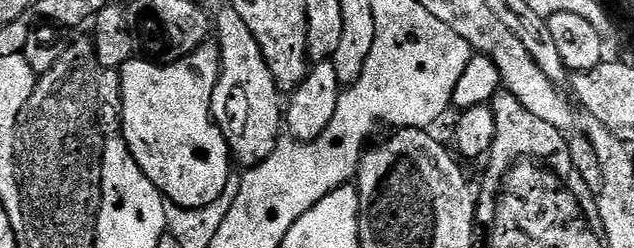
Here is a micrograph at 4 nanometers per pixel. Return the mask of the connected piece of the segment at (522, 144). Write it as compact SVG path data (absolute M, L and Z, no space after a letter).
M498 94L491 101L493 109L493 129L495 130L495 138L493 144L489 147L487 163L485 168L485 181L481 184L481 192L485 198L491 198L495 195L495 190L499 188L501 180L499 176L503 176L509 158L515 158L519 154L533 154L533 156L543 156L543 154L566 154L563 162L555 162L557 172L567 180L567 186L575 192L575 196L581 200L583 206L583 214L587 214L587 219L591 221L597 220L597 197L594 189L588 188L583 182L583 178L577 175L573 170L573 159L569 153L569 140L563 135L562 129L551 126L549 122L537 124L535 120L529 120L529 111L519 103L512 94Z

